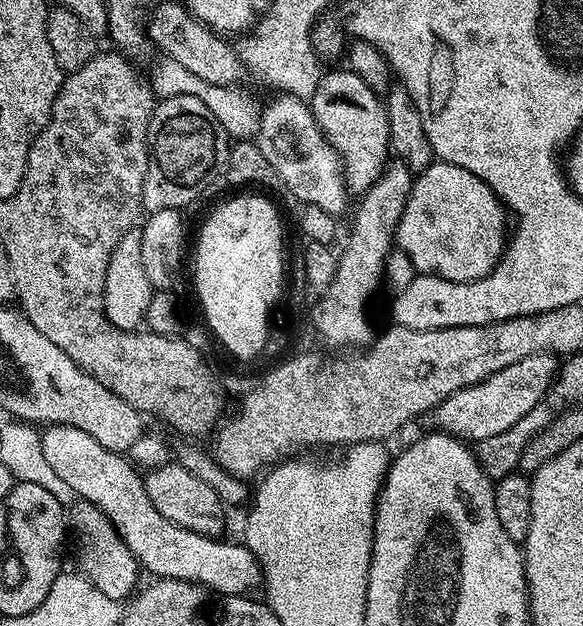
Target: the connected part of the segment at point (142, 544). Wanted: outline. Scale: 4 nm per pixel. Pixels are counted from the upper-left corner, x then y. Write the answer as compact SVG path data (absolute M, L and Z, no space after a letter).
M45 426L40 441L42 453L46 453L46 461L54 473L70 485L73 496L93 503L106 513L137 563L152 577L199 583L209 592L217 591L220 597L244 595L247 587L261 586L260 563L243 542L223 543L223 538L199 535L182 529L182 525L174 525L174 521L166 521L166 517L154 509L154 501L146 497L144 475L121 452L106 449L106 445L94 441L90 433L73 427Z

